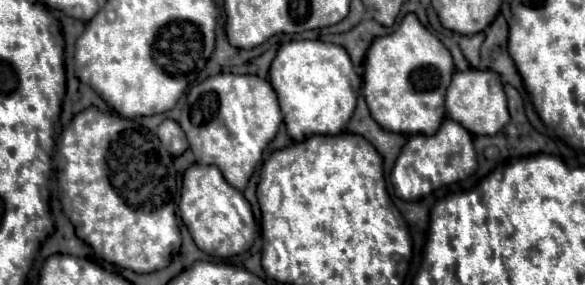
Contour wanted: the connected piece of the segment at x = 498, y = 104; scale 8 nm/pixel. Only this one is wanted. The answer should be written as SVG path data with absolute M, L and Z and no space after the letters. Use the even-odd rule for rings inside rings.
M466 70L454 72L452 84L446 92L446 116L468 128L468 132L480 136L496 136L510 120L506 94L500 82L500 76L492 70Z

